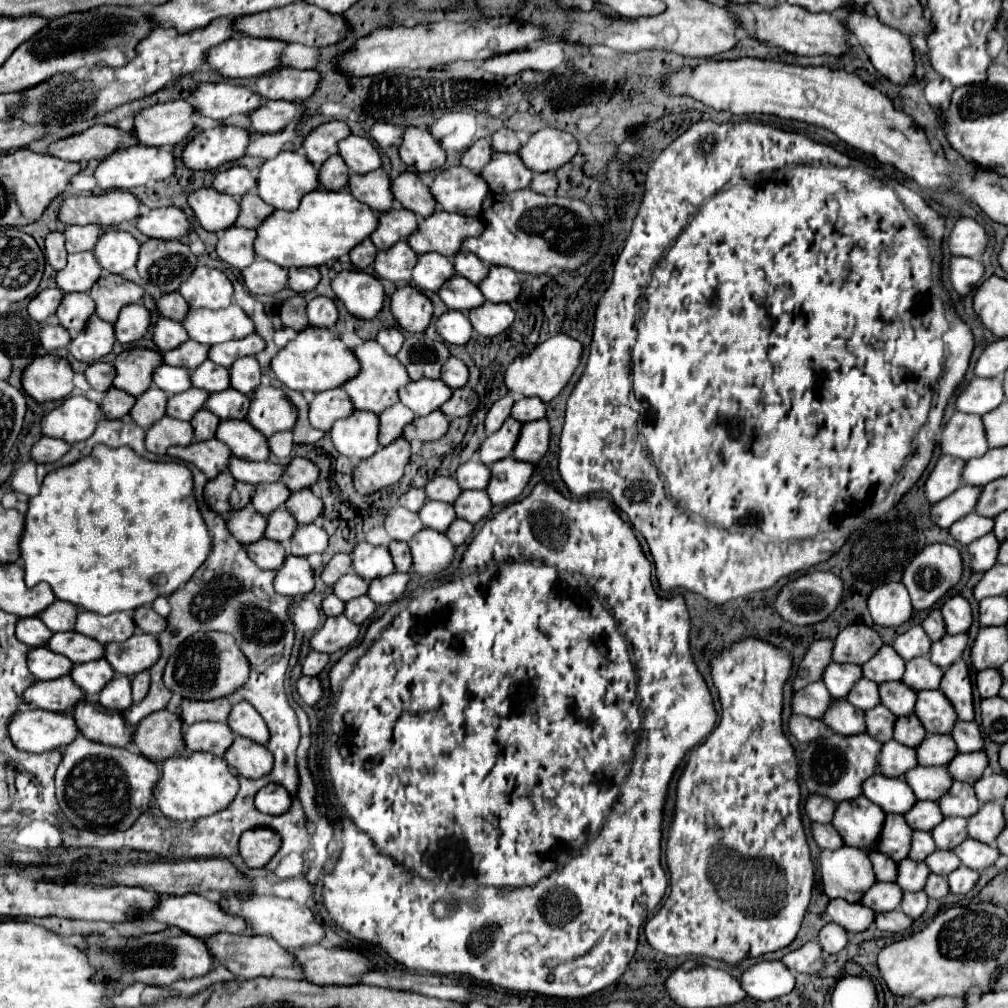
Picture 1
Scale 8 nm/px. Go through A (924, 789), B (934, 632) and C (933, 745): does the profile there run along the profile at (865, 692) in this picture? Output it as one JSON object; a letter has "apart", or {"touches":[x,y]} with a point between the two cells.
{"A":"apart","B":"apart","C":"apart"}

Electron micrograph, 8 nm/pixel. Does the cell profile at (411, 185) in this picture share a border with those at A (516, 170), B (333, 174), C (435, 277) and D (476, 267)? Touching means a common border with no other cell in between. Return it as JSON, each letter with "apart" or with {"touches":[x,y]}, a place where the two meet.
{"A":"apart","B":"apart","C":"apart","D":"apart"}

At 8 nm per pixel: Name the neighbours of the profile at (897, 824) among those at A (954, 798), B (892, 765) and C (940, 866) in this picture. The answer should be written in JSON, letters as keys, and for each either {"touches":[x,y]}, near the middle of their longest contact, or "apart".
{"A":"apart","B":"apart","C":"apart"}

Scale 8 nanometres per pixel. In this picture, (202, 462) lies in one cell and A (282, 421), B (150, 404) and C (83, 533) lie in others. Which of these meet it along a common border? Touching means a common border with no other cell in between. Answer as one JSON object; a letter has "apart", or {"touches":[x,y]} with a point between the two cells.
{"A":"apart","B":"apart","C":{"touches":[178,460]}}

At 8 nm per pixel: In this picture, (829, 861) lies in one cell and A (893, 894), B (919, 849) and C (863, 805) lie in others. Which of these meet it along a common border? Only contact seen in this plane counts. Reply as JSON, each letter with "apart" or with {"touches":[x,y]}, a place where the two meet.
{"A":{"touches":[866,891]},"B":"apart","C":{"touches":[858,848]}}

